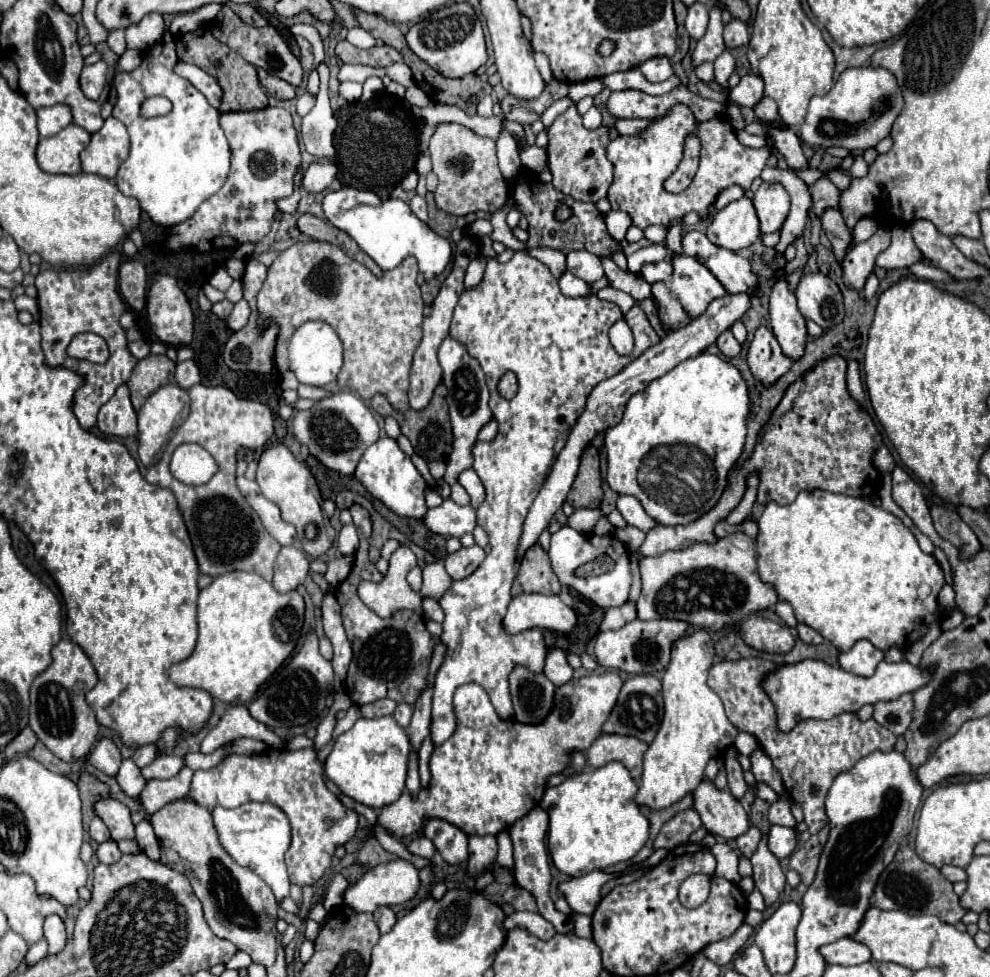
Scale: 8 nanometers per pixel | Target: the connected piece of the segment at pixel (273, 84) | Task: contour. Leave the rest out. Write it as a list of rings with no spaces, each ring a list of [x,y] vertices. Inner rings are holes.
[[[258,69],[258,77],[260,77],[262,87],[270,95],[274,95],[276,99],[294,99],[296,97],[296,89],[290,83],[286,83],[282,79],[276,79],[274,75],[268,75],[264,69]]]

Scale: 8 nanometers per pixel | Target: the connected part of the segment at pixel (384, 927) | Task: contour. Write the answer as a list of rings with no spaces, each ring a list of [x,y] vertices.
[[[378,907],[372,915],[374,915],[374,921],[382,933],[388,933],[396,923],[396,913],[390,907]]]

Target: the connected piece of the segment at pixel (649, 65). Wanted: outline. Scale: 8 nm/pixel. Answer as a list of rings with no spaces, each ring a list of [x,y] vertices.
[[[652,57],[640,65],[640,71],[650,83],[660,83],[660,81],[666,81],[674,75],[668,57]]]

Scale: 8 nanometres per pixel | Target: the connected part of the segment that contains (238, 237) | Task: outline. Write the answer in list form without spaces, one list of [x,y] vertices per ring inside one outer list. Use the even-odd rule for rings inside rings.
[[[264,107],[258,111],[242,111],[242,113],[222,113],[220,127],[228,137],[232,151],[232,167],[224,187],[206,199],[200,209],[188,221],[172,227],[172,235],[166,241],[170,249],[178,249],[182,245],[194,245],[200,251],[208,251],[212,247],[238,247],[242,243],[256,243],[270,233],[276,205],[274,201],[280,197],[290,197],[294,191],[294,175],[300,167],[300,149],[298,135],[292,123],[290,111],[282,107]]]

